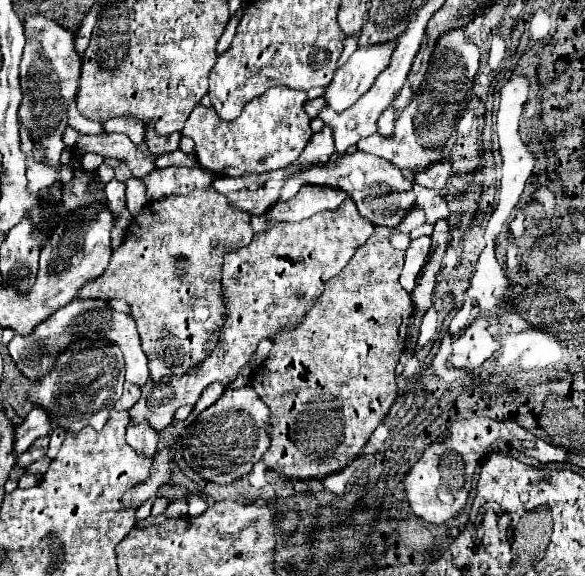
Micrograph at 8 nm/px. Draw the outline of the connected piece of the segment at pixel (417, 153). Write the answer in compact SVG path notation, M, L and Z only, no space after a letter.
M465 27L445 31L435 43L421 87L411 97L409 107L405 107L395 121L395 135L391 135L391 139L371 135L367 139L361 139L357 143L357 149L375 153L407 171L421 171L429 163L447 161L457 141L459 117L469 109L469 105L477 105L473 101L473 89L475 75L479 71L479 55L479 47L467 41Z

